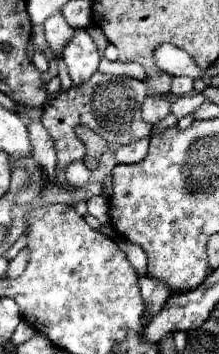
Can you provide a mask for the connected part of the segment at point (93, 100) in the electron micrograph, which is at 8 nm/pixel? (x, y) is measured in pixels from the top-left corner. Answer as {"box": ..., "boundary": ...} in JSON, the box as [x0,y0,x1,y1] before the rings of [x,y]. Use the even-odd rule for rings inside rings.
{"box":[42,72,150,170],"boundary":[[[96,72],[86,84],[72,86],[70,90],[58,92],[42,112],[42,124],[50,132],[56,148],[56,164],[66,170],[72,162],[82,160],[82,142],[74,136],[78,124],[84,124],[106,138],[110,144],[130,144],[150,134],[150,126],[142,120],[144,82],[124,76],[108,76]]]}

